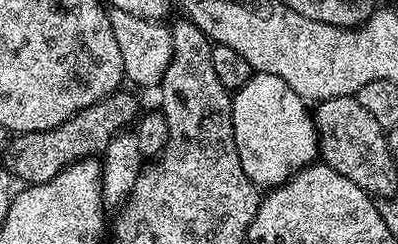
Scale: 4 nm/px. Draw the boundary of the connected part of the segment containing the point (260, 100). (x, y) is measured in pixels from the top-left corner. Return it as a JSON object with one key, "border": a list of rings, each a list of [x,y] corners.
{"border":[[[254,73],[243,88],[233,95],[233,127],[235,128],[235,148],[239,148],[239,164],[243,172],[259,188],[282,186],[286,180],[301,171],[304,166],[312,166],[318,161],[317,126],[306,99],[300,98],[287,84],[287,80],[279,80],[279,76]]]}

